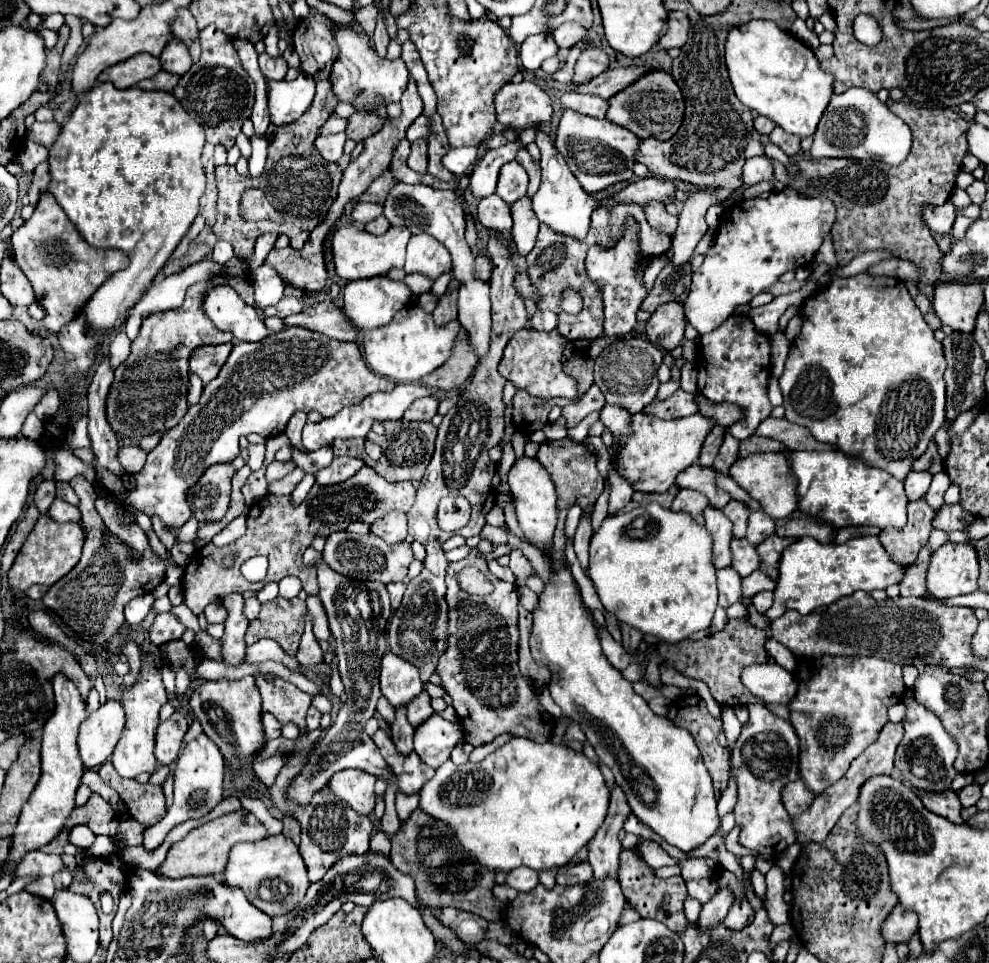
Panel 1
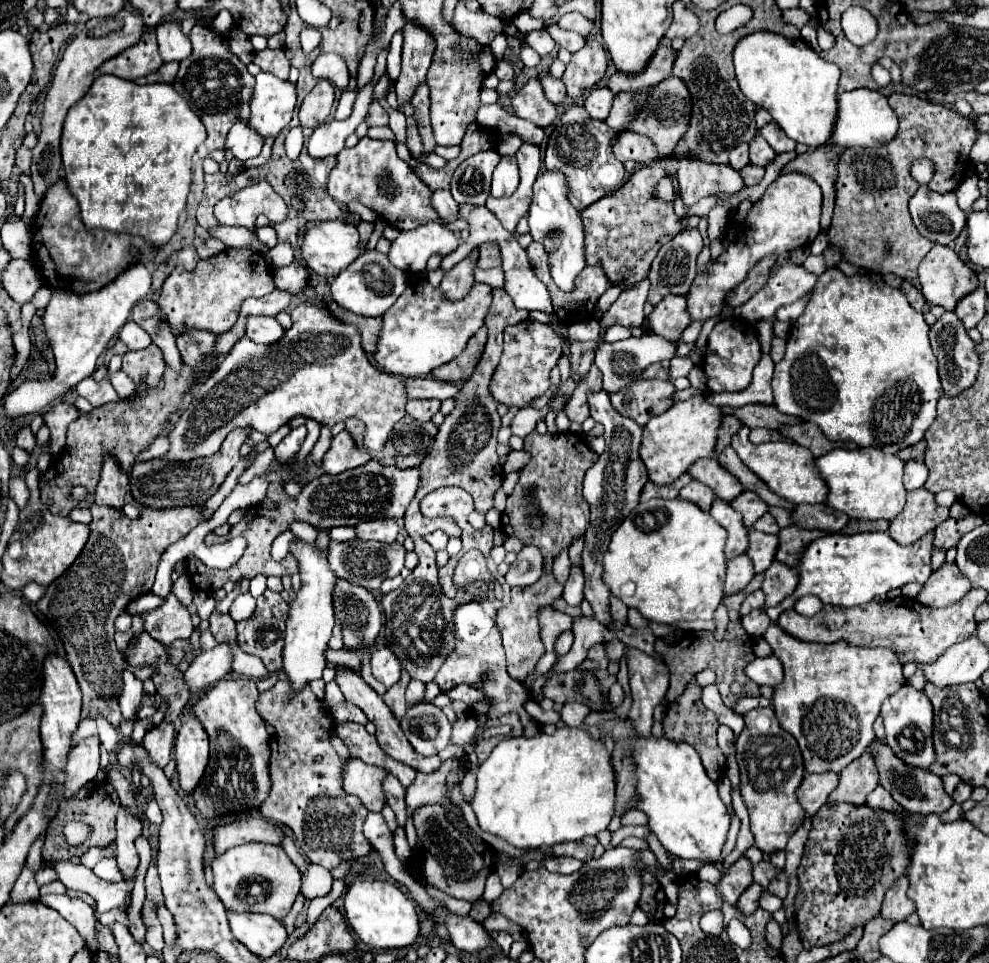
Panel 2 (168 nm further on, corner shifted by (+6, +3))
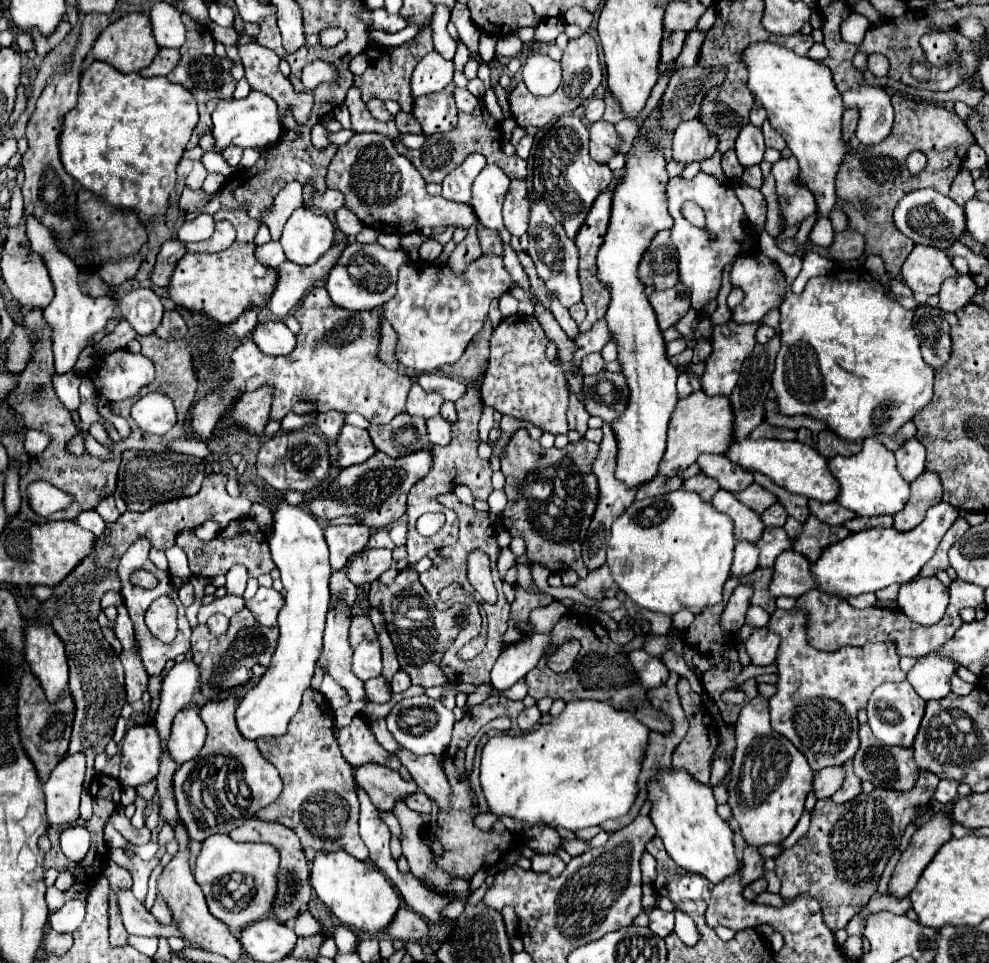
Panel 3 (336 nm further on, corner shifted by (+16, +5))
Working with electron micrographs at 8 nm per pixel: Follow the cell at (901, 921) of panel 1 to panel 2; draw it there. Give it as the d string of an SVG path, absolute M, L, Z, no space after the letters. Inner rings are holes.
M902 875L886 891L886 897L884 897L884 903L882 903L882 917L884 919L892 919L894 923L900 923L900 921L904 921L908 915L912 915L916 911L914 901L906 895L908 885L910 885L908 877Z

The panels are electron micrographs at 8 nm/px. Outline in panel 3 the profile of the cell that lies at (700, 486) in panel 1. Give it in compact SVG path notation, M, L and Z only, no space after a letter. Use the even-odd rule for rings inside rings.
M700 455L698 457L700 471L718 481L720 489L738 493L752 485L752 475L742 467L734 465L726 455Z

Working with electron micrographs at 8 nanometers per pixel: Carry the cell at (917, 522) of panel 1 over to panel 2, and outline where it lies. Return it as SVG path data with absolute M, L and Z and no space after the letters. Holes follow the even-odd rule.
M924 487L910 491L904 511L890 523L888 533L894 537L894 541L910 545L926 535L926 531L948 519L948 511L948 507L936 503L932 491Z

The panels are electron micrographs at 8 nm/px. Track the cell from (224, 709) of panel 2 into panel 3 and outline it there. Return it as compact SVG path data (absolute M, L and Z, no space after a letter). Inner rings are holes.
M228 695L222 701L208 701L200 707L200 719L208 727L206 743L200 749L200 755L180 767L174 777L176 807L194 841L204 841L214 833L230 833L254 817L258 809L270 805L282 791L282 781L274 765L264 761L256 741L248 741L236 729L236 705L236 695ZM240 781L246 783L250 791L248 797L240 793Z

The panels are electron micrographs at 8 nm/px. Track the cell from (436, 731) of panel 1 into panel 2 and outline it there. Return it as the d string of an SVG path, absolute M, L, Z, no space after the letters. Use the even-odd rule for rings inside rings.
M434 703L410 705L400 719L400 727L410 745L424 757L440 753L450 741L450 721Z

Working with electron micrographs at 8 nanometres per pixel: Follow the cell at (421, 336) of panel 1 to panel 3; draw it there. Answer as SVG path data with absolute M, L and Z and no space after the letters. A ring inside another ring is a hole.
M498 255L478 257L462 275L454 275L446 265L402 265L398 271L396 297L382 307L382 317L398 335L398 363L416 371L432 373L442 365L458 361L468 341L482 329L492 297L498 297L508 287L512 287L512 281Z

